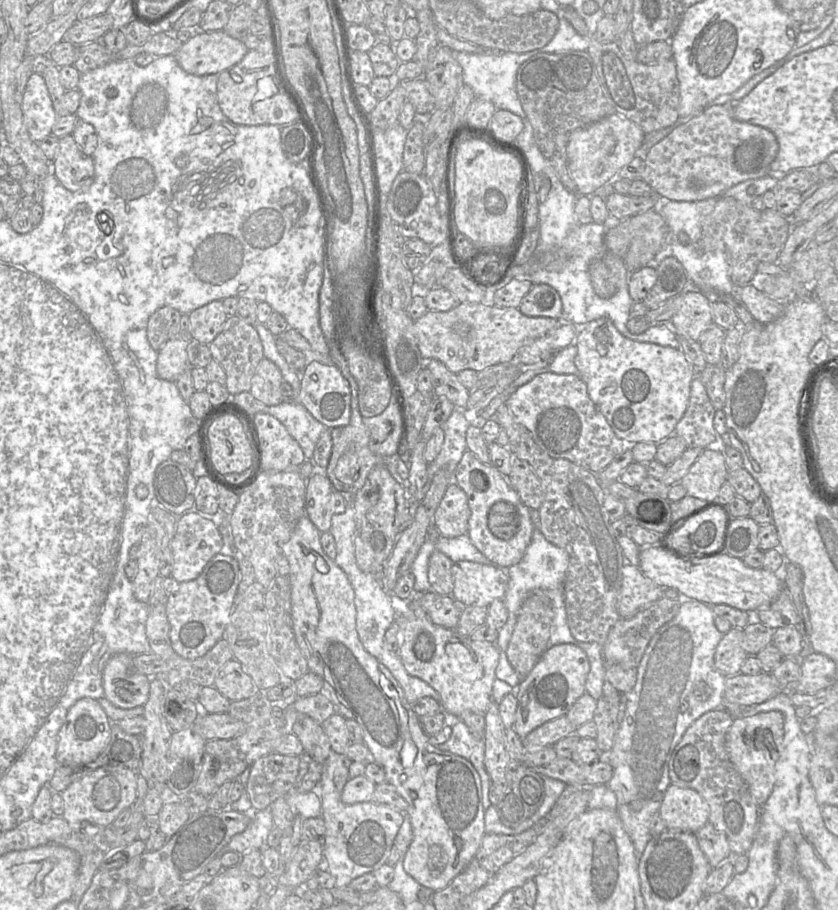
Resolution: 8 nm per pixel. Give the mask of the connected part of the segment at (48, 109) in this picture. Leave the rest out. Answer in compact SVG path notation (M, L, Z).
M33 72L22 94L22 111L26 129L35 142L51 135L57 120L52 100L45 80L39 73Z

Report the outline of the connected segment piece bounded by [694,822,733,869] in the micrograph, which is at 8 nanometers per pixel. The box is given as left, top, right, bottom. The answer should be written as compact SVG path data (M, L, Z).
M707 822L694 834L712 869L733 858L725 834L717 830L711 823Z

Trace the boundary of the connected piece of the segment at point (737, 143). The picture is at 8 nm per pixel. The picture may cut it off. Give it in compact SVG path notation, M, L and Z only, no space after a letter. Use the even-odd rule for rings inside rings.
M738 101L708 106L678 125L668 136L649 149L644 159L645 169L641 174L641 180L646 182L659 198L689 202L718 198L736 184L770 174L770 166L779 151L776 136L765 127L736 120L733 116L736 102Z

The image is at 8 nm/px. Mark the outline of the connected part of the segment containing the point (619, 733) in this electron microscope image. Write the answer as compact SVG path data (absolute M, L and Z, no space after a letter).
M683 598L675 617L656 631L637 667L636 683L628 694L624 716L614 736L613 746L610 752L603 753L599 760L608 762L613 768L613 776L606 785L616 795L616 812L632 841L637 861L652 838L652 817L659 813L664 794L671 784L669 762L672 752L695 720L724 704L726 677L714 664L716 647L723 634L716 628L714 618L711 606L691 598Z

